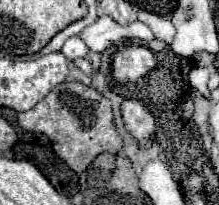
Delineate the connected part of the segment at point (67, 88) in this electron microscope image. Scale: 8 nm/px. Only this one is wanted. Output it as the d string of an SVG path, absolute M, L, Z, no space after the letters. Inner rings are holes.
M65 82L55 87L33 109L19 113L17 119L25 131L47 135L53 143L55 155L73 171L85 171L99 153L119 153L123 145L113 127L111 101L97 93L93 87L87 87L81 82Z

